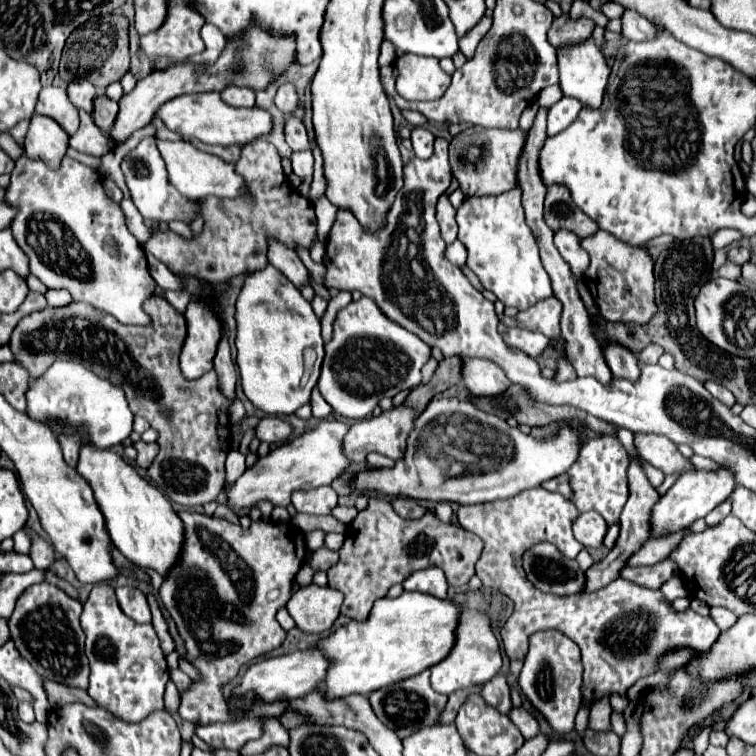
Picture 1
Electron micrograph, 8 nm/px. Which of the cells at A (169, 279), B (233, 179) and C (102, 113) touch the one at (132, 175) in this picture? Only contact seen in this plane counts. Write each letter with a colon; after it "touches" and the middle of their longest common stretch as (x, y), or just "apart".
A: apart
B: touches (167, 174)
C: apart

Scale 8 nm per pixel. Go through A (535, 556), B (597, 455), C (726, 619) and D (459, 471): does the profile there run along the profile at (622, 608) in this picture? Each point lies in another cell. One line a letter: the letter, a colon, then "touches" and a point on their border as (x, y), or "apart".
A: touches (534, 584)
B: touches (575, 506)
C: touches (715, 623)
D: touches (501, 499)

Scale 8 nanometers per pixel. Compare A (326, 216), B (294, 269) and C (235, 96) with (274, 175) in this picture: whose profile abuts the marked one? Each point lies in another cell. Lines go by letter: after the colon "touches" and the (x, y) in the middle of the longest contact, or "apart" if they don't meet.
A: touches (316, 219)
B: touches (282, 244)
C: apart

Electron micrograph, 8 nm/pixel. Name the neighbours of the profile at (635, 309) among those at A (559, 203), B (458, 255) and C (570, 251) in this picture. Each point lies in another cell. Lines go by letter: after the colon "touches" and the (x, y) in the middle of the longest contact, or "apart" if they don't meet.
A: touches (590, 235)
B: apart
C: touches (587, 255)

